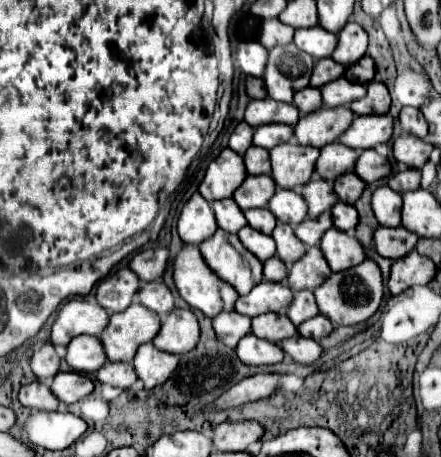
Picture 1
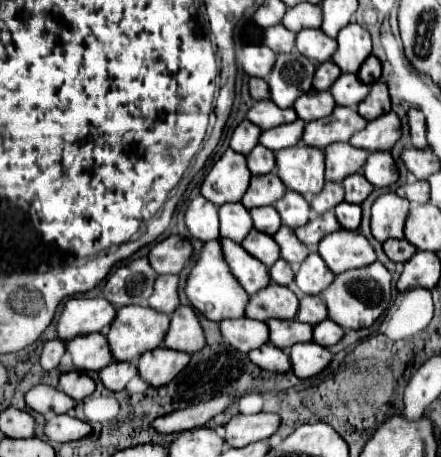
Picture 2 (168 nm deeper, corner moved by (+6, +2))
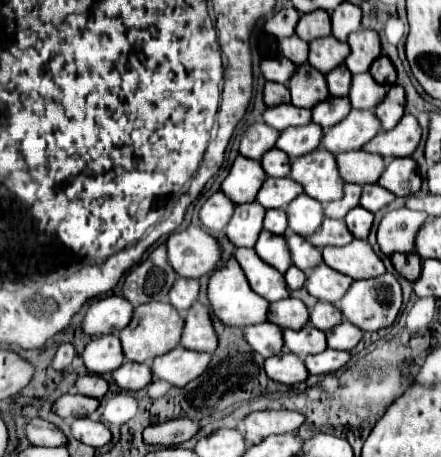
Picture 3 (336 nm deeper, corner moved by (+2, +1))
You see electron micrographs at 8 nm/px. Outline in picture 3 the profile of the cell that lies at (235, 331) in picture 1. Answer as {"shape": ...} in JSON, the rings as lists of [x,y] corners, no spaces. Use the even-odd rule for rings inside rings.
{"shape":[[[265,321],[265,323],[257,323],[257,325],[243,327],[243,331],[245,331],[245,337],[249,339],[249,345],[259,355],[263,355],[265,359],[283,353],[283,347],[285,347],[283,329],[277,327],[275,323]]]}

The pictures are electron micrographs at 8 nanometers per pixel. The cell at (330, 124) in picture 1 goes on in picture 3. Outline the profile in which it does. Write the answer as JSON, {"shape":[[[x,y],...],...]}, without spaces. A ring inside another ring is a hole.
{"shape":[[[353,109],[341,123],[325,131],[323,147],[333,155],[343,151],[357,151],[363,149],[379,131],[381,123],[373,111]]]}

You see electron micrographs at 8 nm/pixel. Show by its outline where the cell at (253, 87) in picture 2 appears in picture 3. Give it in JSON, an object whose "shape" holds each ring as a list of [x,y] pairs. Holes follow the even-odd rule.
{"shape":[[[267,81],[267,83],[265,83],[263,97],[265,97],[267,107],[275,107],[275,105],[281,105],[281,103],[291,103],[289,89],[287,89],[285,85],[281,85],[281,83],[271,83],[271,81]]]}

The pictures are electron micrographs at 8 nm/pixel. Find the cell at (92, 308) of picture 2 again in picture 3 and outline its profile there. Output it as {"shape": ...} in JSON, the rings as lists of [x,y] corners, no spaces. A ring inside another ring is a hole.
{"shape":[[[111,295],[105,299],[97,299],[89,305],[87,315],[83,319],[83,331],[87,335],[103,335],[121,331],[133,315],[133,305],[127,303],[121,295]]]}

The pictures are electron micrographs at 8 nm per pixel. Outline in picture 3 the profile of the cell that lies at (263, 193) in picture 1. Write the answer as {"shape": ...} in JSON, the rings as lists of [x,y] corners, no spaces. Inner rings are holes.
{"shape":[[[267,177],[257,195],[257,201],[265,209],[281,209],[281,207],[287,207],[301,193],[303,193],[303,187],[291,177],[283,177],[283,179]]]}

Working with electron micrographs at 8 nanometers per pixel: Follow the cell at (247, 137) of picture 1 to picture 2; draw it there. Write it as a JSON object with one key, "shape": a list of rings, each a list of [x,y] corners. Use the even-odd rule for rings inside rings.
{"shape":[[[243,120],[243,122],[235,128],[229,146],[231,146],[235,152],[247,156],[249,150],[253,150],[253,146],[257,146],[259,134],[261,134],[261,128],[259,128],[259,126],[255,126],[255,124],[249,122],[249,120]]]}

